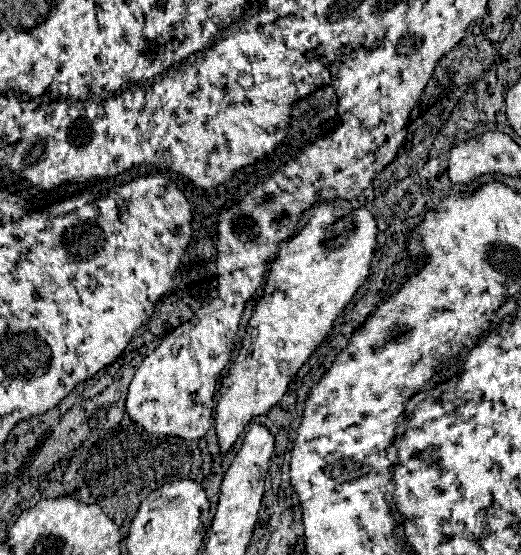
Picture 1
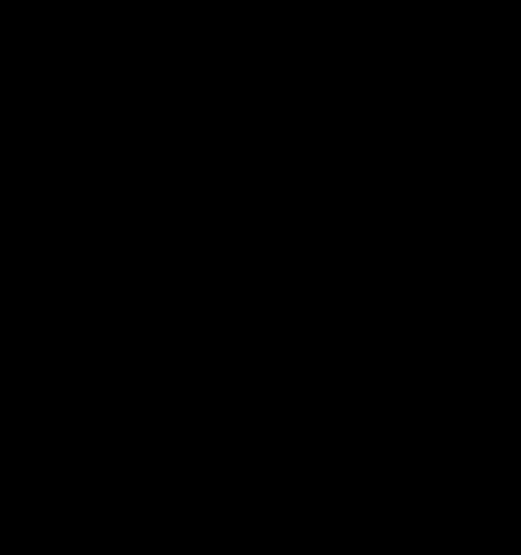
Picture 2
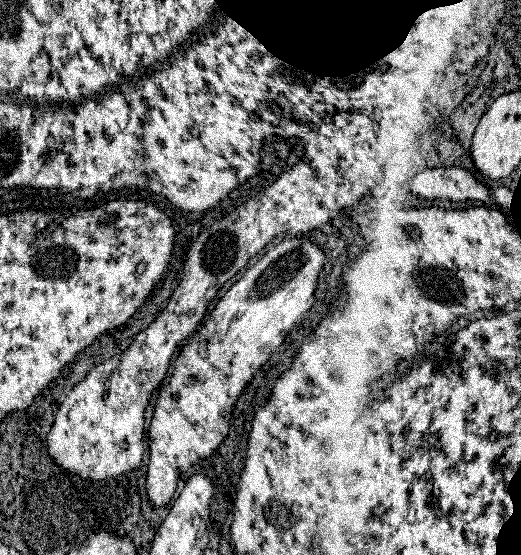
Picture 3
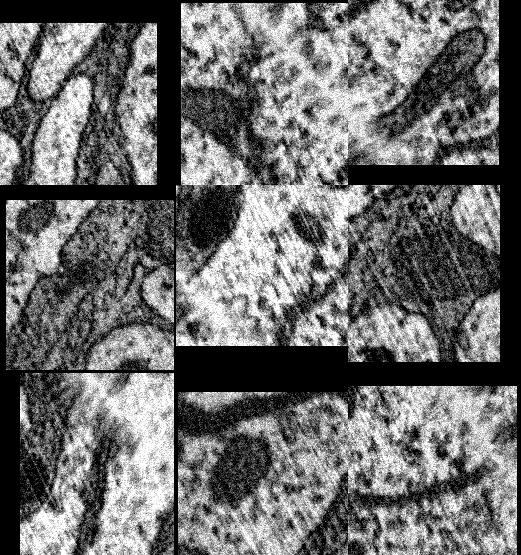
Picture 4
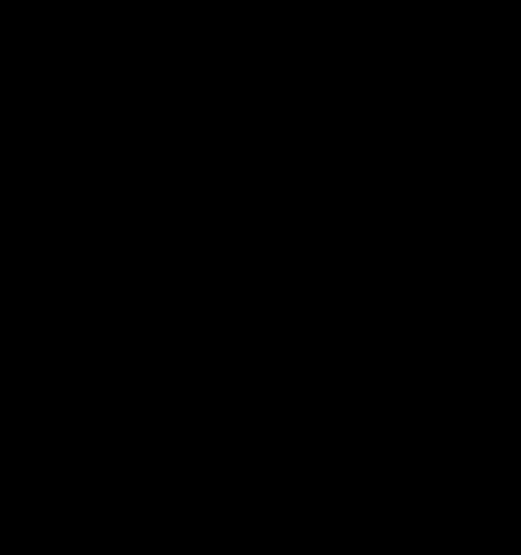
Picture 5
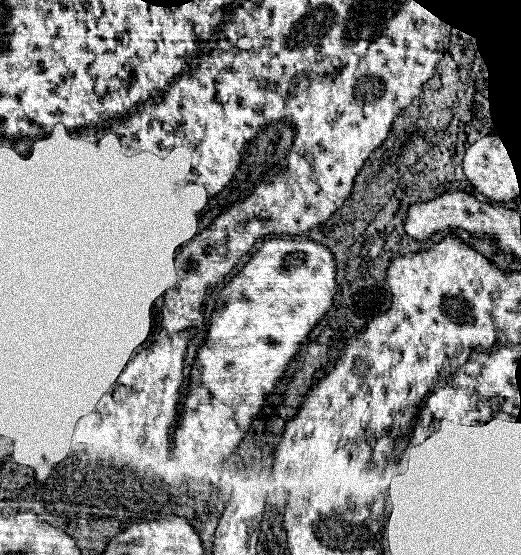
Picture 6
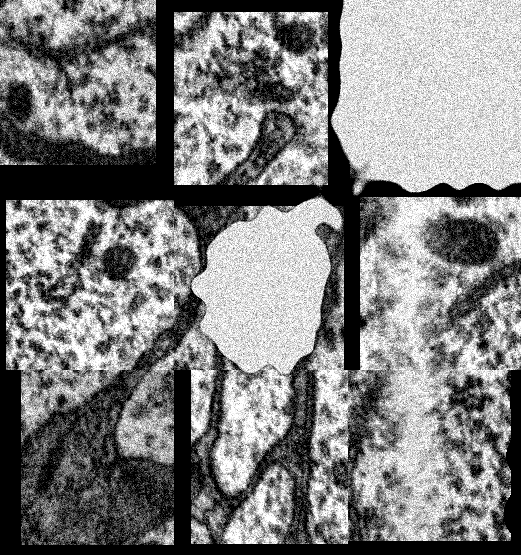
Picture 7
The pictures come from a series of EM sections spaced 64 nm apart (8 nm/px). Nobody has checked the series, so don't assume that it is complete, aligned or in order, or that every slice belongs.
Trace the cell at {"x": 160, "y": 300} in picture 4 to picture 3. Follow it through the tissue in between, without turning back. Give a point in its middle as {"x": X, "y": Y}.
{"x": 501, "y": 138}

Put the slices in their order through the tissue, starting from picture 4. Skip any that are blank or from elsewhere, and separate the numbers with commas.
4, 6, 1, 3, 7

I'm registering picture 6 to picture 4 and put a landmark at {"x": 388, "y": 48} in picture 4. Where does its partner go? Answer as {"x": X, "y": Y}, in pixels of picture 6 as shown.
{"x": 208, "y": 129}

